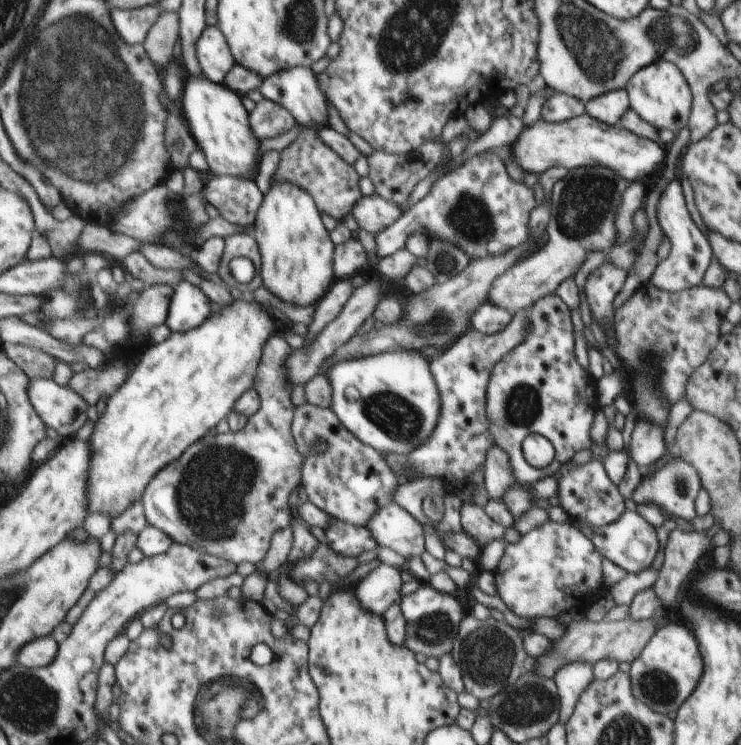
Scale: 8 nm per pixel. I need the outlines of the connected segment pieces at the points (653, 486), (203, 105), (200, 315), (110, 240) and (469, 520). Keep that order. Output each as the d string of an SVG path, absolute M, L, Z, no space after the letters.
M676 453L673 460L662 464L654 470L648 478L643 478L638 484L632 499L638 505L654 504L664 515L676 516L682 520L692 521L697 517L695 502L702 484L696 468L687 461L684 461L680 454Z
M188 74L177 104L191 136L206 156L210 171L214 175L255 181L261 164L261 141L253 134L249 124L249 112L242 105L241 98L242 96L235 94L224 84L212 83L205 76L192 77Z
M183 280L174 287L166 324L173 333L185 333L210 320L210 299L198 286Z
M88 220L82 234L79 236L78 243L84 254L108 254L108 256L118 258L118 260L124 260L129 253L138 251L142 244L139 240L120 233L113 233L110 229L90 220Z
M472 502L461 506L461 525L464 532L479 543L480 548L505 536L506 529L491 520L483 506L476 506Z

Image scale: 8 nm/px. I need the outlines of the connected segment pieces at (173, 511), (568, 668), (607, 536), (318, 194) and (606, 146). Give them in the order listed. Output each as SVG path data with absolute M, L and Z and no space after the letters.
M272 335L264 345L253 384L253 387L259 394L261 402L258 412L255 412L252 416L247 417L246 426L244 426L242 430L231 430L226 433L218 434L209 433L204 437L206 440L204 440L204 438L198 439L196 443L184 452L180 459L175 461L174 464L170 464L168 467L164 468L147 487L142 500L140 500L145 510L146 520L153 527L161 529L162 532L165 532L174 543L191 546L193 549L206 552L209 555L222 557L224 560L234 562L234 564L237 565L241 562L251 562L256 566L266 556L266 553L271 545L271 538L273 537L273 534L280 529L286 528L294 522L292 511L290 509L289 498L290 493L297 490L301 484L303 456L298 452L297 444L295 443L294 437L291 433L291 424L296 407L292 403L292 398L290 397L293 386L289 383L289 376L287 375L287 366L285 365L285 362L292 353L293 349L290 345L288 345L288 342L286 342L283 336Z
M572 662L556 672L553 680L558 690L559 722L565 725L574 712L579 696L592 682L593 664L588 662Z
M625 510L622 517L614 523L594 527L583 523L571 521L573 526L578 528L590 541L594 549L604 558L620 566L626 573L640 573L651 568L656 554L660 548L657 532L637 512Z
M306 127L300 136L281 153L280 165L273 182L289 183L304 190L314 200L320 212L332 216L337 222L351 213L353 206L362 199L359 188L361 177L353 165L347 164L332 148L329 148L311 127Z
M584 113L557 123L538 119L533 124L524 126L520 136L502 154L507 159L511 155L516 164L530 174L540 175L552 166L563 166L568 170L605 166L619 172L620 176L631 183L646 176L658 175L665 163L666 149L663 144L639 137L626 127L609 125Z

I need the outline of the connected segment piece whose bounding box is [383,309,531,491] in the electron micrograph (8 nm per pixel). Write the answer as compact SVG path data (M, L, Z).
M528 309L520 310L514 314L510 325L505 330L494 335L486 335L468 328L449 347L441 350L438 358L429 362L441 396L441 415L438 417L436 430L426 444L421 444L407 455L383 454L386 462L400 480L405 478L406 473L414 471L417 478L432 477L443 480L447 488L450 488L449 491L453 491L458 484L468 480L476 470L485 464L487 452L494 445L486 411L487 385L494 366L517 345L520 345L531 332L529 315Z

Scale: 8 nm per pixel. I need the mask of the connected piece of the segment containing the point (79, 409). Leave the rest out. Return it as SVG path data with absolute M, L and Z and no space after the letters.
M31 379L29 399L37 415L47 427L68 438L89 422L87 403L68 386L60 386L53 379Z

